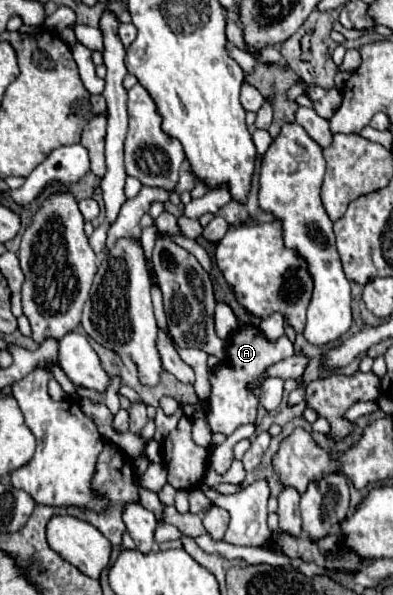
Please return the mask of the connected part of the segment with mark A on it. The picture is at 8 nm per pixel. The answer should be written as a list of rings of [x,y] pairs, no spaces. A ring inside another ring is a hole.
[[[242,324],[238,330],[232,332],[230,338],[226,338],[226,358],[212,370],[210,374],[210,396],[206,400],[208,408],[208,424],[212,432],[232,434],[238,426],[254,422],[260,398],[254,396],[252,384],[260,384],[268,378],[266,366],[272,366],[274,362],[280,362],[284,358],[290,358],[294,354],[294,344],[288,340],[288,336],[282,336],[274,342],[270,342],[256,326]]]

